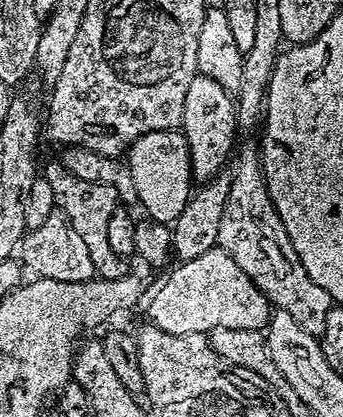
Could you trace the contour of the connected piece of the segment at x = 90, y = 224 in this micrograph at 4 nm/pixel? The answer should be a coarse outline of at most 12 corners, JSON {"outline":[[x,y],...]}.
{"outline":[[60,162],[47,168],[57,211],[80,234],[95,273],[127,276],[108,242],[120,204],[114,186],[81,181]]}

